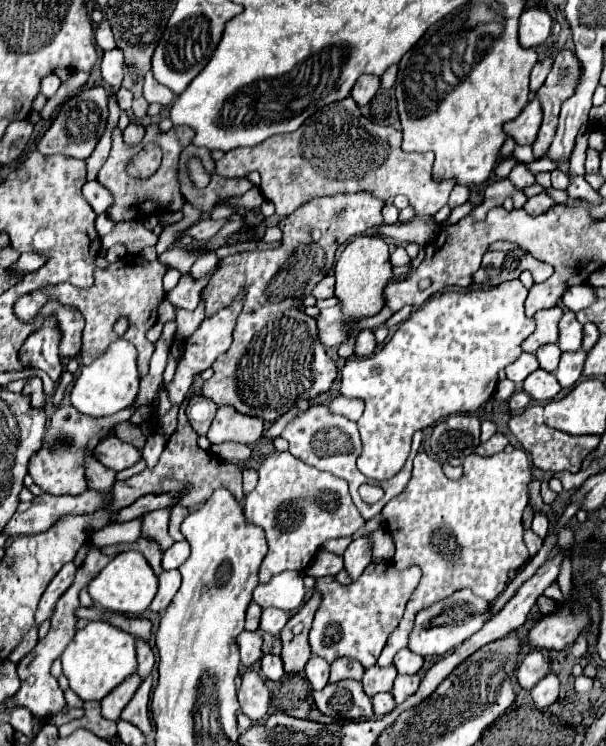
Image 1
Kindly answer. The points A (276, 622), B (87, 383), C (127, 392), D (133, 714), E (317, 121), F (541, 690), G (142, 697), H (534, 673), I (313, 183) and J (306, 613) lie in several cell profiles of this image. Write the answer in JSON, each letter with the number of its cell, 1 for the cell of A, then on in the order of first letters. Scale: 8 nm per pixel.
{"A":1,"B":2,"C":2,"D":3,"E":4,"F":5,"G":3,"H":6,"I":4,"J":7}

